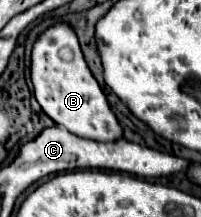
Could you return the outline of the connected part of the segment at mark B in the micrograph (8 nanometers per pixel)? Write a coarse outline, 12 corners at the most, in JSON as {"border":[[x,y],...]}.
{"border":[[56,20],[32,46],[38,104],[76,136],[124,136],[84,62]]}

